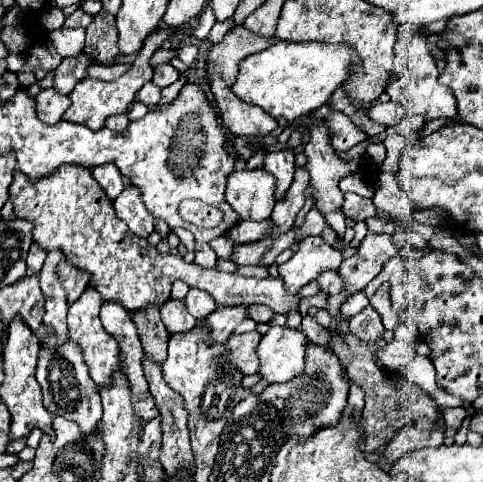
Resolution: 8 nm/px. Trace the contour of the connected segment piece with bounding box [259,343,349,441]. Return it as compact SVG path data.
M309 343L305 351L305 369L301 375L293 377L283 385L269 385L259 395L259 403L275 407L283 415L285 441L291 437L311 437L311 433L333 427L339 423L343 409L347 407L349 379L343 373L339 357L329 349L329 345Z

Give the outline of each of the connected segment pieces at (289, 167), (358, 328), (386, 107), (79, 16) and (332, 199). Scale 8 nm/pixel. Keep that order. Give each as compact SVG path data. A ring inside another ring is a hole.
M285 149L285 151L275 151L275 153L267 153L261 169L265 169L267 173L271 173L277 181L275 181L275 199L285 199L287 189L293 181L293 173L295 173L295 153L293 149Z
M365 307L361 313L349 319L349 331L363 341L375 341L383 335L385 327L381 323L381 315L373 307Z
M389 101L389 103L375 103L369 111L369 117L371 117L371 121L375 121L379 125L393 127L405 117L405 113L403 113L403 109L399 109L399 105Z
M81 9L75 11L75 13L65 21L67 27L85 27L85 25L89 25L89 23L91 23L91 17L85 15Z
M315 121L311 127L311 141L305 145L303 149L305 157L307 157L307 165L305 169L309 171L309 185L313 189L313 199L315 199L315 209L325 217L325 223L329 227L333 227L339 238L343 238L346 231L345 215L341 211L343 207L343 193L339 189L339 181L345 175L353 175L357 171L361 171L363 161L347 161L341 159L333 149L331 143L327 141L327 133L323 133L323 121Z

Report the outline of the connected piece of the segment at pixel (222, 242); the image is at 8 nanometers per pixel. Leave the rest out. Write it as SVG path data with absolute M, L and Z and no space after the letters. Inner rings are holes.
M225 235L211 241L211 249L217 253L217 257L223 257L223 259L229 259L229 255L233 253L233 247L235 247L235 243L229 241Z

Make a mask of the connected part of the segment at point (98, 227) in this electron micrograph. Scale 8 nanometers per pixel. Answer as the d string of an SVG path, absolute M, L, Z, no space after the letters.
M63 165L59 173L43 177L43 181L27 181L27 177L15 171L15 179L9 187L9 199L13 201L15 217L27 219L35 225L33 243L37 247L45 251L61 251L69 265L91 275L89 287L101 293L103 303L115 301L123 305L127 313L169 301L173 281L183 281L189 287L207 291L219 307L263 303L283 315L289 309L299 307L299 297L287 293L281 279L247 279L237 273L221 273L195 263L185 263L179 255L159 255L147 239L135 237L127 225L115 217L113 205L107 203L107 197L103 197L103 191L87 169Z

